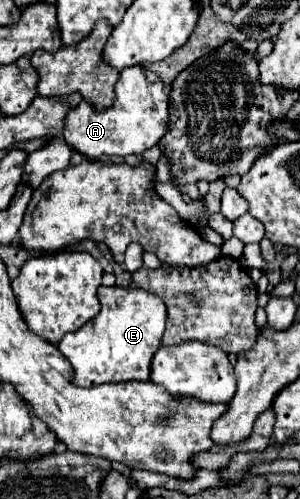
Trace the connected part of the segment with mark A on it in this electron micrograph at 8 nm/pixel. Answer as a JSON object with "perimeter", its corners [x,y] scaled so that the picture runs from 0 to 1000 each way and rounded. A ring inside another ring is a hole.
{"perimeter":[[[463,130],[410,138],[383,170],[383,206],[343,222],[270,202],[223,226],[210,275],[237,299],[310,323],[357,323],[363,315],[470,311],[537,283],[563,259],[563,190],[543,158]]]}

